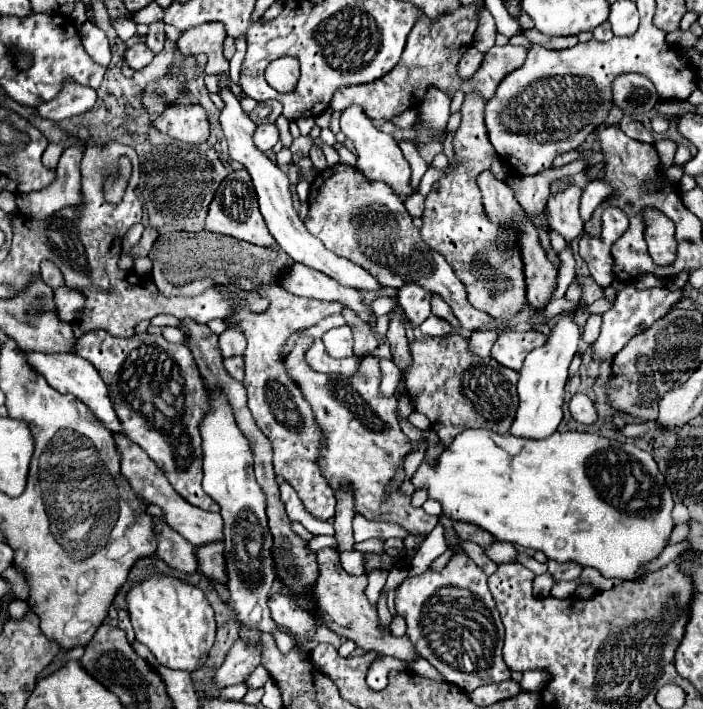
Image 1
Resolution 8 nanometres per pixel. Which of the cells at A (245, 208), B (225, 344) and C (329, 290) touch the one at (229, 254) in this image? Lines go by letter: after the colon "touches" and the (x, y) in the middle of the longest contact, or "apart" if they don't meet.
A: touches (239, 239)
B: apart
C: touches (282, 270)

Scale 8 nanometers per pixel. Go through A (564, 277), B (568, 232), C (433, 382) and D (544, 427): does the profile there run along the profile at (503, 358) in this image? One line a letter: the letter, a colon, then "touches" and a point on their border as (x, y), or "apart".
A: apart
B: apart
C: touches (503, 364)
D: touches (532, 350)

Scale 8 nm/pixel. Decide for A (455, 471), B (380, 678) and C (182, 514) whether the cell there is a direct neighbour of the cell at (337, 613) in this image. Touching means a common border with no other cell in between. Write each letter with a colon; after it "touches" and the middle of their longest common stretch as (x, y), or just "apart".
A: apart
B: touches (394, 657)
C: apart

